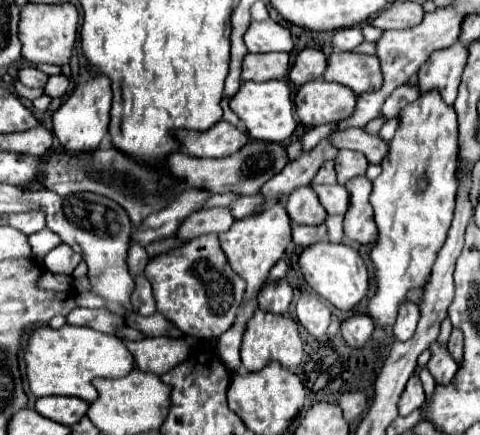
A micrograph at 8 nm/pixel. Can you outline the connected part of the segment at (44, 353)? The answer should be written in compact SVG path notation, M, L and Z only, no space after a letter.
M48 325L38 327L32 331L24 359L28 365L30 391L36 397L72 395L88 403L94 403L98 399L98 391L94 389L92 379L124 377L136 367L132 353L118 337L76 325L64 325L60 329L52 329Z

